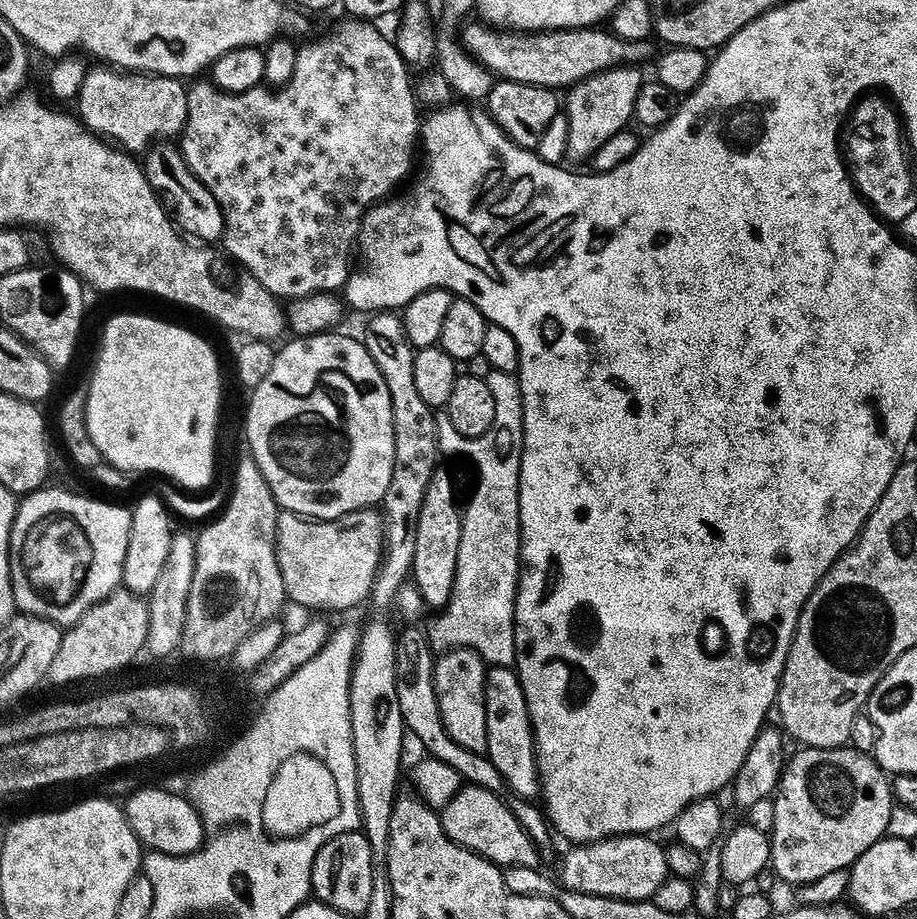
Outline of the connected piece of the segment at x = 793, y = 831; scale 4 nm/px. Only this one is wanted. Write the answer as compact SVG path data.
M852 746L842 748L804 748L800 750L800 753L793 760L791 757L787 761L783 776L780 779L779 788L775 791L774 824L770 833L772 842L772 863L770 868L783 883L785 880L786 883L796 884L796 886L814 884L835 871L849 871L872 846L889 835L888 827L890 826L893 809L892 780L889 773L885 772L869 753L867 756L864 752L855 752Z

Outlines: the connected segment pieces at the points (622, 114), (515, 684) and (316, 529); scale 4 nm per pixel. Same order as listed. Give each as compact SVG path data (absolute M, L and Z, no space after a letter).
M636 66L612 68L609 72L583 80L567 93L568 143L566 156L569 161L591 161L594 153L602 150L602 146L606 146L606 142L610 142L610 138L614 138L614 134L625 131L633 123L638 94L646 83L646 77L640 71L641 69Z
M511 668L488 669L488 680L484 684L486 694L486 738L488 739L487 757L504 779L505 785L517 797L524 800L535 801L541 795L540 765L536 759L536 735L532 733L532 719L526 706L526 694L520 685L520 675Z
M363 508L361 512L351 512L348 516L343 516L337 520L322 520L319 522L296 516L292 512L281 511L278 530L276 531L276 553L282 570L284 588L288 591L288 600L291 603L301 604L304 608L313 608L316 614L326 614L322 612L348 612L351 608L358 607L363 600L365 603L371 597L376 576L380 573L380 561L384 558L384 522L381 513L371 508Z

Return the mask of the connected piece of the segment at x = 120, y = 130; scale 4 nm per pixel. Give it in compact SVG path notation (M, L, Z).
M96 66L89 71L86 82L82 82L80 87L78 116L89 132L119 146L129 154L144 154L157 142L175 141L183 133L184 124L188 121L188 88L180 84L183 83L171 76L129 74L111 66Z

